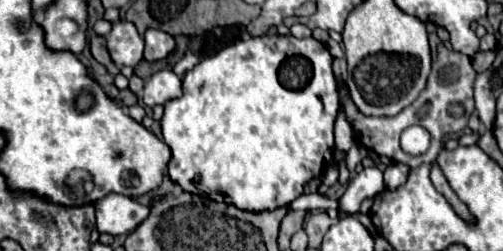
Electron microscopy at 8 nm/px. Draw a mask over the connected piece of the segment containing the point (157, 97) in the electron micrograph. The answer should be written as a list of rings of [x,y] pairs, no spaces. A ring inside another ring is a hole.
[[[165,69],[155,75],[151,75],[145,81],[145,91],[143,91],[143,103],[153,107],[153,105],[165,105],[171,99],[177,99],[181,95],[181,79]]]

